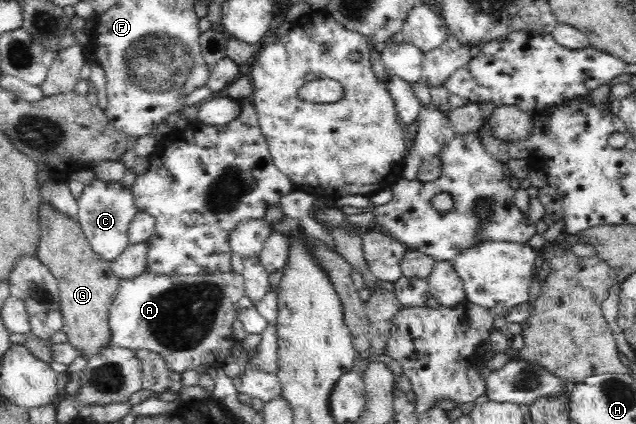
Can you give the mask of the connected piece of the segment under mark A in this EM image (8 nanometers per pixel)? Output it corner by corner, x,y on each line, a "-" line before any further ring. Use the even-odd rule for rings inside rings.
146,270
133,279
119,282
117,296
109,311
110,345
157,353
169,369
177,372
197,370
199,366
223,366
223,362
237,352
243,343
233,336
233,320
238,316
238,301
245,296
244,277
234,270
229,273
201,273
194,276
157,275

